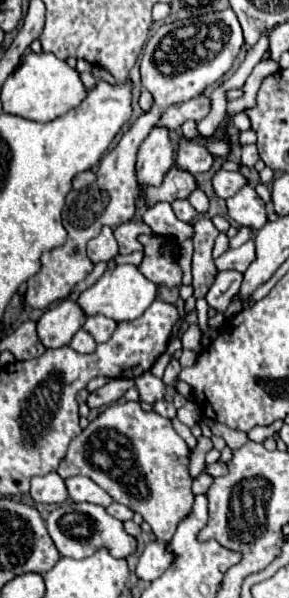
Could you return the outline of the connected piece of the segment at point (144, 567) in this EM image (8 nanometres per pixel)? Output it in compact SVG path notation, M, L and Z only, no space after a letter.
M149 542L139 558L137 564L137 578L143 582L153 582L155 578L159 578L173 562L173 554L167 552L167 544L163 542Z

